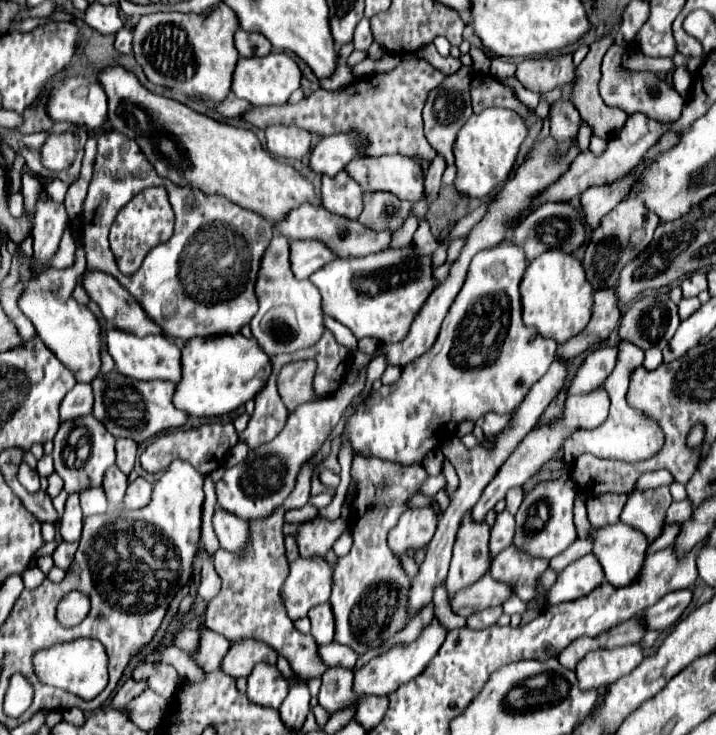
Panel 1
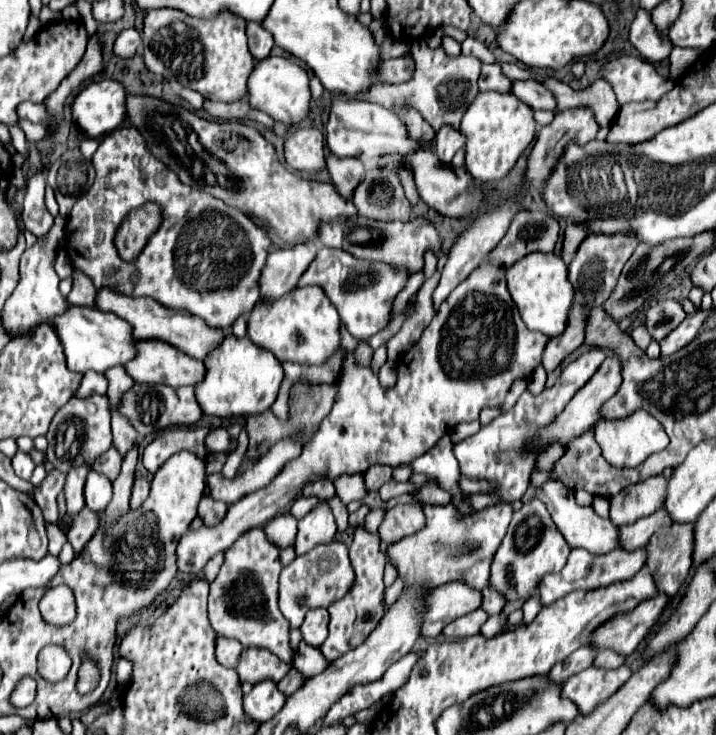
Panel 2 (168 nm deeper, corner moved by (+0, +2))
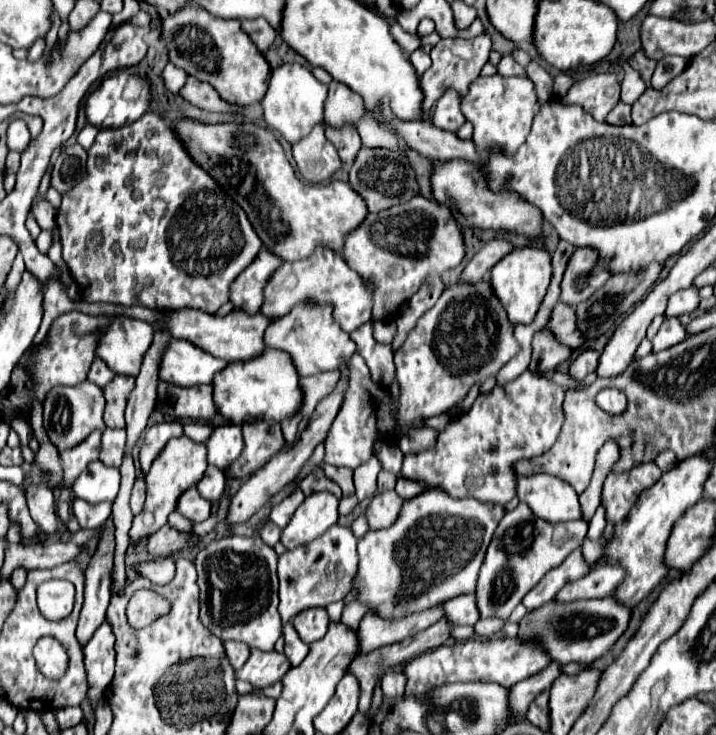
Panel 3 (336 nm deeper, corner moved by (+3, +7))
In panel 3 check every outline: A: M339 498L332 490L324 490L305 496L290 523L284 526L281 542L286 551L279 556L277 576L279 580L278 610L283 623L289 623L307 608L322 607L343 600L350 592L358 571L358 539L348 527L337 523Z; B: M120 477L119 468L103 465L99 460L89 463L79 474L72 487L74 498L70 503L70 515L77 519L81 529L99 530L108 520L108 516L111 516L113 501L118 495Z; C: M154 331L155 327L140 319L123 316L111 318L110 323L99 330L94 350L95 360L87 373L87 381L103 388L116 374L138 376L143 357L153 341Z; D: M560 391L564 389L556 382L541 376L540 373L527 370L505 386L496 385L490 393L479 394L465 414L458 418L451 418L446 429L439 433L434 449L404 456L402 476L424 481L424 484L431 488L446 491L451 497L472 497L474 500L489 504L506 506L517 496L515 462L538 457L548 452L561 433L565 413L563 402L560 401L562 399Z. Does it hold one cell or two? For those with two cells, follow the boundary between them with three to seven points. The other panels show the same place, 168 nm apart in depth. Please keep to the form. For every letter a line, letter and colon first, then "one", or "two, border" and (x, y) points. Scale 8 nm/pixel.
A: two, border (337, 523), (333, 524), (309, 543), (286, 550)
B: two, border (74, 497), (91, 503), (100, 501), (112, 503)
C: two, border (95, 358), (99, 358), (117, 373)
D: one

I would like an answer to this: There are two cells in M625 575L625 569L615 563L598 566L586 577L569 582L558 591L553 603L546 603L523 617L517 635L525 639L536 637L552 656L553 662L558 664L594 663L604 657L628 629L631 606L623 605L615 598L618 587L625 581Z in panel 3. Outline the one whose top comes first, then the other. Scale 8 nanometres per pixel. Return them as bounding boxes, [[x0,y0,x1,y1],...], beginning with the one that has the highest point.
[[553,563,625,604],[517,596,631,664]]

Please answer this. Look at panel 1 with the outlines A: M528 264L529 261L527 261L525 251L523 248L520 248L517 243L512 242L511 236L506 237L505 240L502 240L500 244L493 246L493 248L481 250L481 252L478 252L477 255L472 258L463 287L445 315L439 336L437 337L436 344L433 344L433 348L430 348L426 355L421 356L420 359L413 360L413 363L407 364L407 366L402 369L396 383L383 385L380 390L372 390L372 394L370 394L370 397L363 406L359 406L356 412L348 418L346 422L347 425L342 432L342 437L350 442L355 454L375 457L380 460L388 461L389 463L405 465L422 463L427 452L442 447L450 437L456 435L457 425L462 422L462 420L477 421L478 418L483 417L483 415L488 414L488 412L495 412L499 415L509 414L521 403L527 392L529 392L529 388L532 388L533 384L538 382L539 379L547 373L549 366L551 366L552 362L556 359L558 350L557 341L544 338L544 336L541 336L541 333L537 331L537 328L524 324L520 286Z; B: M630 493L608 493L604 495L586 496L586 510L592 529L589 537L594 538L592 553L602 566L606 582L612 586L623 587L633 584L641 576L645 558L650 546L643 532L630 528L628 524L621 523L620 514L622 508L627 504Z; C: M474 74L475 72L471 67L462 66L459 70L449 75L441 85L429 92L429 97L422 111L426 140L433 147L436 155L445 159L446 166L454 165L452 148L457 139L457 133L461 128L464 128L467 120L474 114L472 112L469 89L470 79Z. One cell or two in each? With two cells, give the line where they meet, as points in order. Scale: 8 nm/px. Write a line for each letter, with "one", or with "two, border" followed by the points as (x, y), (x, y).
A: one
B: two, border (619, 521), (605, 525), (592, 529)
C: one

